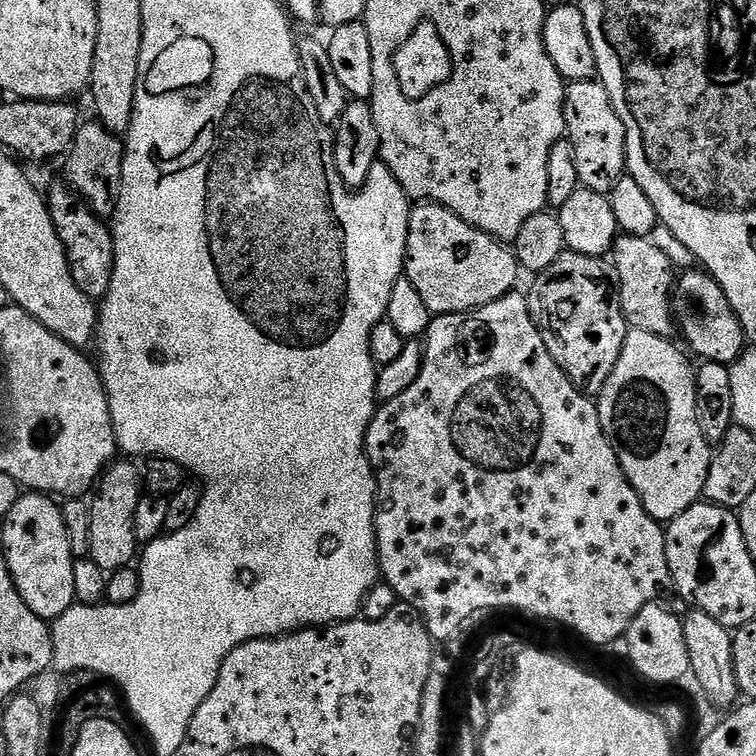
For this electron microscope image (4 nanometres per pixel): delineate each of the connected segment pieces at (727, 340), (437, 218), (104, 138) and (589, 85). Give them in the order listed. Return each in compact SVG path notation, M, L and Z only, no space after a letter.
M688 270L681 276L672 289L672 314L678 332L700 355L701 361L713 360L729 366L735 364L746 350L746 341L744 327L740 325L730 302L726 302L726 294L716 280L702 270Z
M420 202L411 209L404 272L433 314L470 312L502 298L517 287L516 270L516 253L507 243L470 226L449 208Z
M88 122L81 123L80 128L76 131L76 137L74 138L74 142L72 143L72 147L70 151L67 153L66 161L68 160L68 165L65 166L64 172L68 175L67 183L70 185L73 192L76 193L80 199L86 201L88 203L88 207L92 209L93 212L96 213L97 216L101 218L111 218L114 213L116 213L116 199L120 197L120 183L122 182L122 162L124 161L124 146L125 141L121 139L119 135L113 134L108 131L107 128L104 127L103 124L99 122L91 122L92 124L88 124Z
M599 79L573 80L564 90L564 126L567 143L574 150L578 162L581 185L595 192L611 193L612 187L625 175L628 166L628 132L617 105L612 105Z

